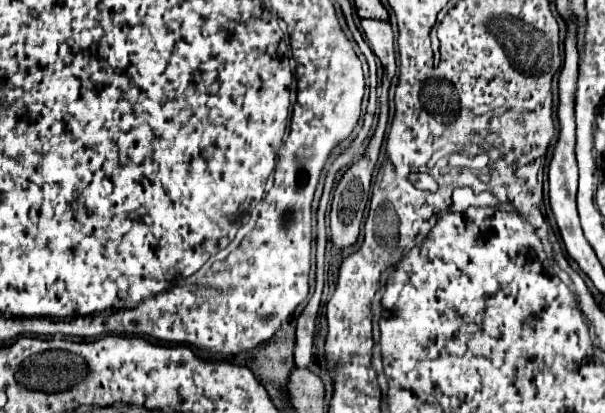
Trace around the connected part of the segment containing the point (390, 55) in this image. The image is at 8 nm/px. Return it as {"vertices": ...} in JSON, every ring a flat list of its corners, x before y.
{"vertices":[[362,19,362,29,370,41,372,51,378,55,378,59,382,63,386,63,386,67,390,67,390,73,396,73,396,61,394,61,394,35,392,35,392,27,388,21,380,21,380,19]]}

